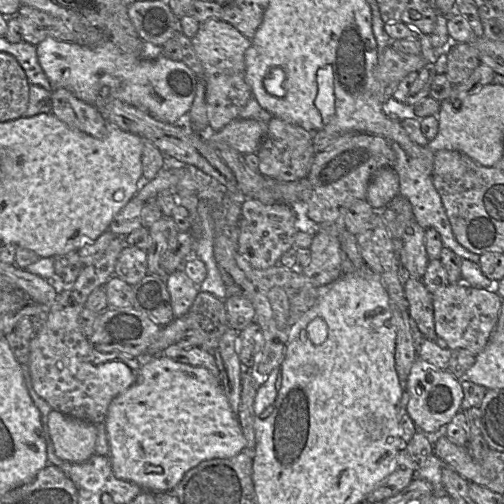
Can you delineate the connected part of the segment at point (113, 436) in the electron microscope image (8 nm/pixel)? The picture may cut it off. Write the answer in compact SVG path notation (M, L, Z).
M164 355L144 359L137 381L110 403L105 426L113 474L144 491L170 492L185 474L203 461L232 458L247 450L247 440L224 393L220 379L207 368L191 366Z

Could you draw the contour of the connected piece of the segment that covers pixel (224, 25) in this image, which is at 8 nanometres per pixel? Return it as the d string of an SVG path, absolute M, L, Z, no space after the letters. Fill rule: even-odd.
M208 19L200 24L198 32L191 41L204 70L208 129L217 132L239 118L240 112L253 97L251 88L245 80L245 52L251 46L252 40L228 22Z

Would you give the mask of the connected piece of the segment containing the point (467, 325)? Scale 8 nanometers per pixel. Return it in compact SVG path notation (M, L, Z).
M448 284L432 295L435 332L450 350L467 350L480 353L488 343L497 324L502 305L497 292L466 285Z

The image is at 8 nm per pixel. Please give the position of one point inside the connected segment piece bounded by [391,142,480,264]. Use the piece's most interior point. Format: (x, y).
(416, 186)

